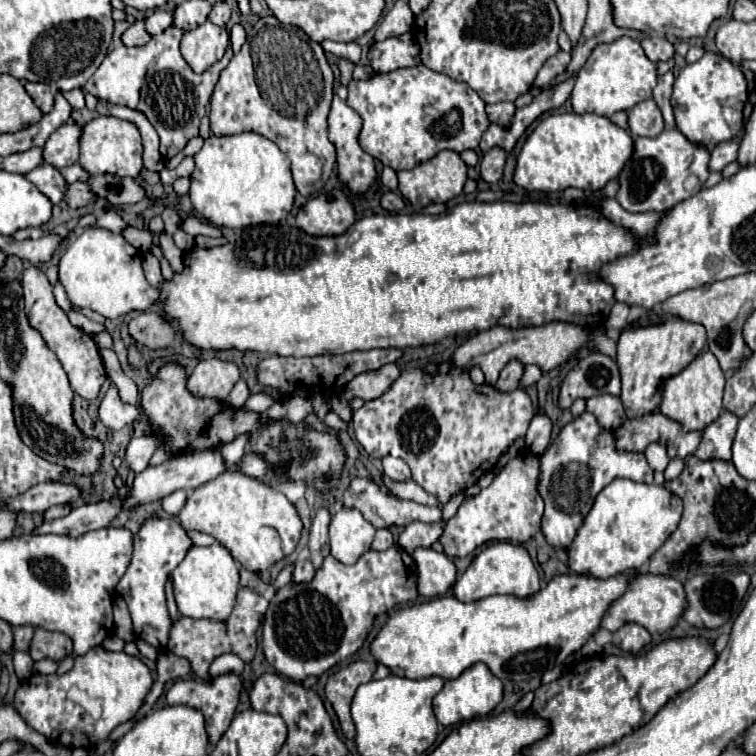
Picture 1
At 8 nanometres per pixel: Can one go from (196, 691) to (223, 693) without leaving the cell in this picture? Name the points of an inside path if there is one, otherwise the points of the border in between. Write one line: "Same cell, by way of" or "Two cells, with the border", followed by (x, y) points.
Same cell, by way of (214, 701)

